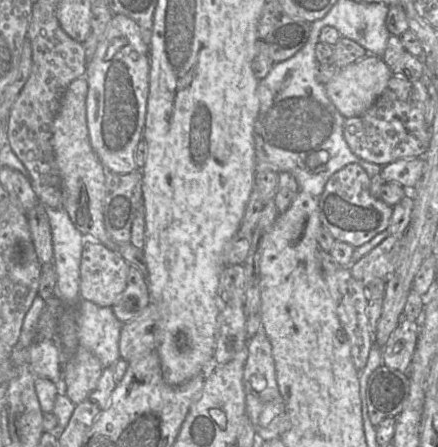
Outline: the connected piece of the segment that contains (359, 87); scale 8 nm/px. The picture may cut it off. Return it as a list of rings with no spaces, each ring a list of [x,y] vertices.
[[[367,54],[344,68],[338,68],[335,76],[325,84],[325,89],[329,99],[344,118],[355,117],[366,112],[375,103],[392,75],[391,68],[381,56]]]

